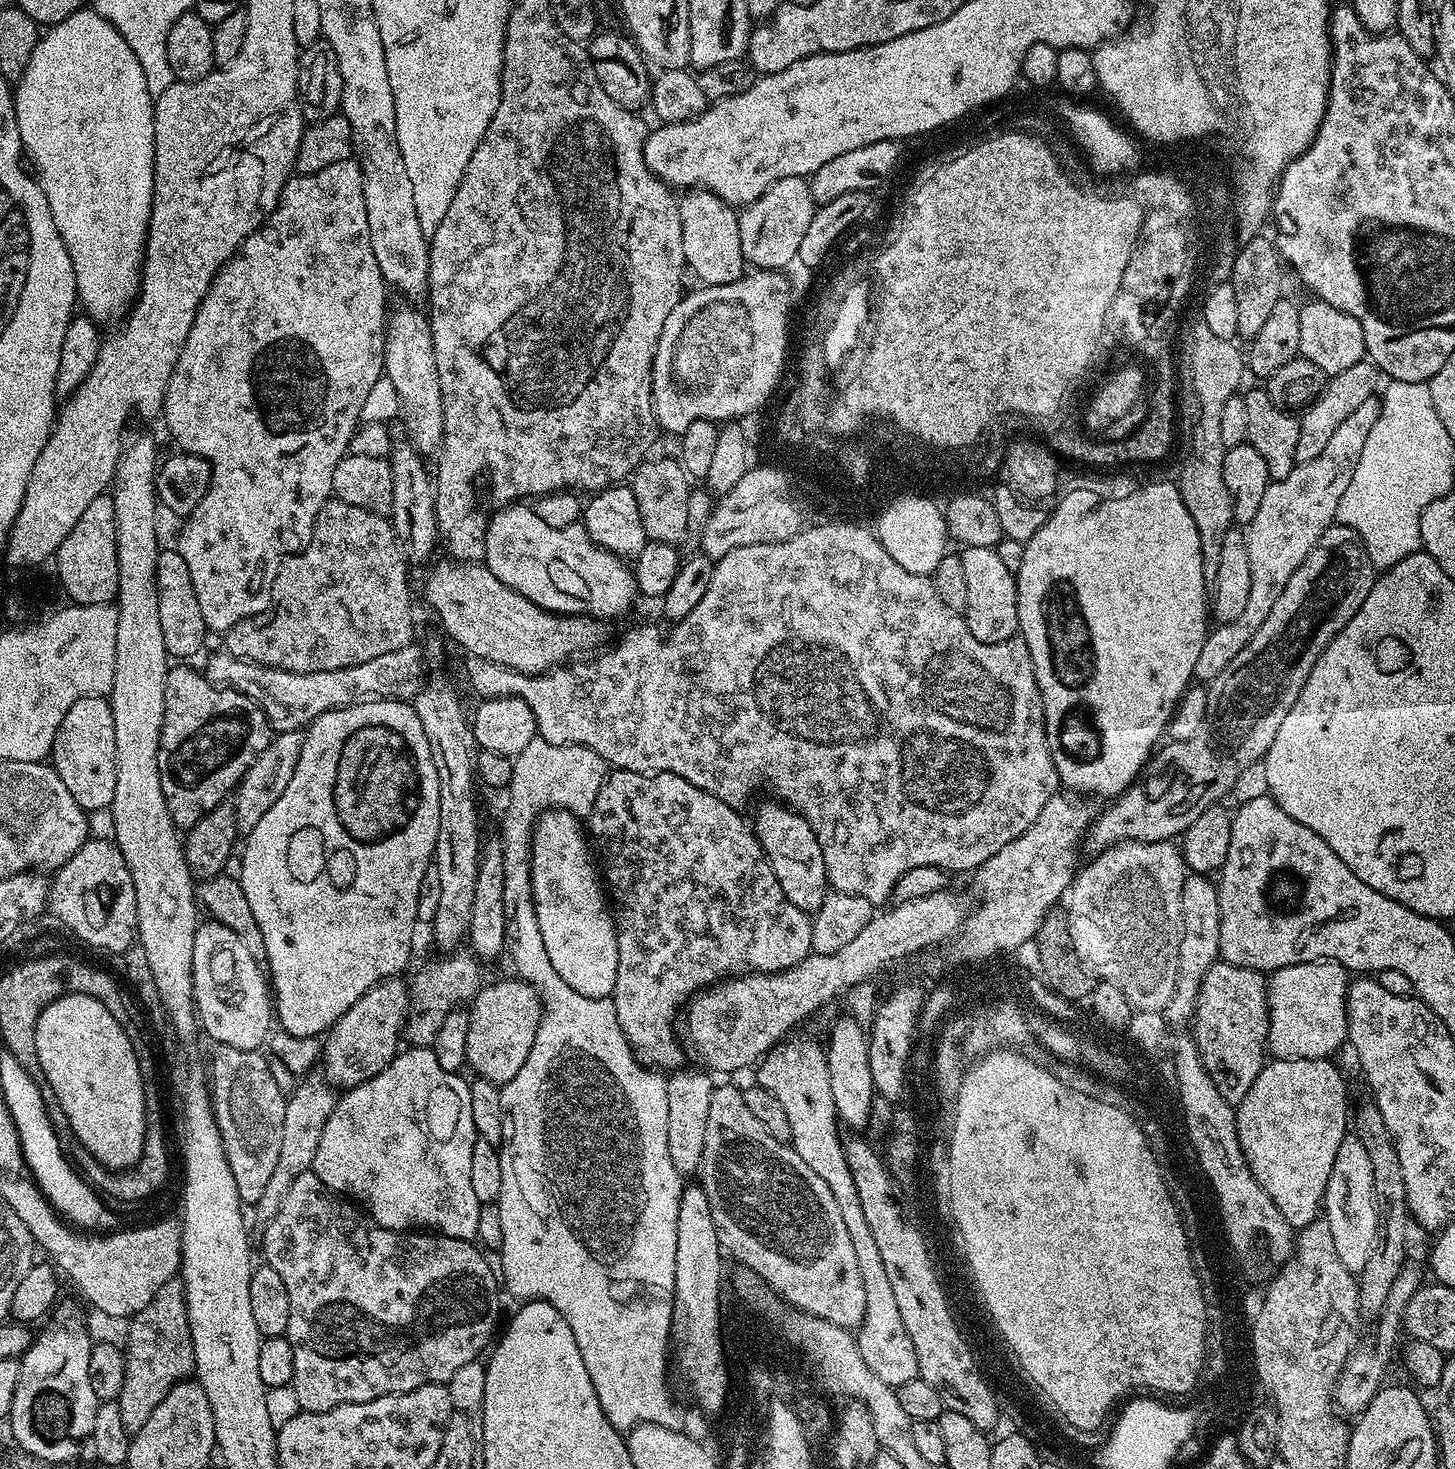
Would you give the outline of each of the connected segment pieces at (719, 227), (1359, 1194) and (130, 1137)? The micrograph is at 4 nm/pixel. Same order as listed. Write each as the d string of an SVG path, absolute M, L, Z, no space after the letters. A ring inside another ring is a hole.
M688 190L679 201L685 265L694 266L705 285L729 284L746 272L737 209L707 190ZM684 196L684 200L683 200Z
M1355 1134L1345 1135L1342 1146L1338 1146L1338 1154L1334 1154L1334 1166L1326 1182L1322 1212L1330 1222L1330 1234L1334 1237L1338 1258L1342 1258L1342 1266L1353 1274L1364 1269L1370 1259L1370 1246L1374 1246L1376 1215L1372 1205L1373 1182L1366 1146L1362 1146Z
M69 992L60 996L57 1000L50 1002L41 1012L41 1016L37 1020L36 1030L36 1053L38 1054L38 1062L44 1071L44 1077L48 1083L50 1090L54 1090L54 1094L58 1098L58 1102L62 1106L62 1110L68 1119L68 1127L74 1137L75 1143L81 1149L88 1151L109 1170L133 1169L140 1163L145 1155L144 1139L146 1138L146 1130L148 1129L148 1119L144 1113L144 1082L140 1073L140 1063L134 1054L133 1037L128 1037L125 1025L118 1022L118 1018L114 1018L114 1014L110 1010L106 1010L106 1006L102 1006L102 1002L98 1002L98 998L87 996L84 993Z

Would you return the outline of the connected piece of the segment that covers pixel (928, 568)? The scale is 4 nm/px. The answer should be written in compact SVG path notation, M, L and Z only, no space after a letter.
M913 494L908 500L900 500L900 504L884 504L881 509L880 517L874 523L874 531L886 554L890 554L898 566L910 570L910 574L931 577L950 545L941 505L927 495Z

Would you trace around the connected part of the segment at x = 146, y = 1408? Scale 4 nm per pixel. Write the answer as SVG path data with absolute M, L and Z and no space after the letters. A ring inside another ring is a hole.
M179 1278L168 1280L166 1286L154 1294L150 1306L136 1313L127 1324L128 1344L124 1348L126 1378L122 1378L122 1390L115 1401L122 1412L122 1423L126 1430L129 1434L135 1434L146 1426L158 1402L170 1394L174 1385L189 1379L196 1366L183 1282Z

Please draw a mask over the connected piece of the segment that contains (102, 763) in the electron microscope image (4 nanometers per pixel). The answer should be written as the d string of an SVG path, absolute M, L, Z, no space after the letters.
M105 697L78 698L78 702L66 710L66 718L62 718L62 726L58 726L58 734L54 738L50 763L58 778L62 778L66 790L70 790L74 802L78 802L85 813L96 814L111 809L116 777L114 714Z

